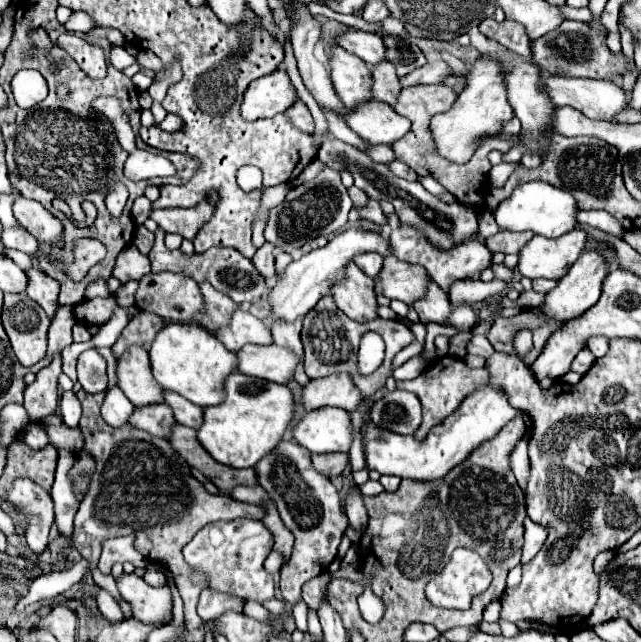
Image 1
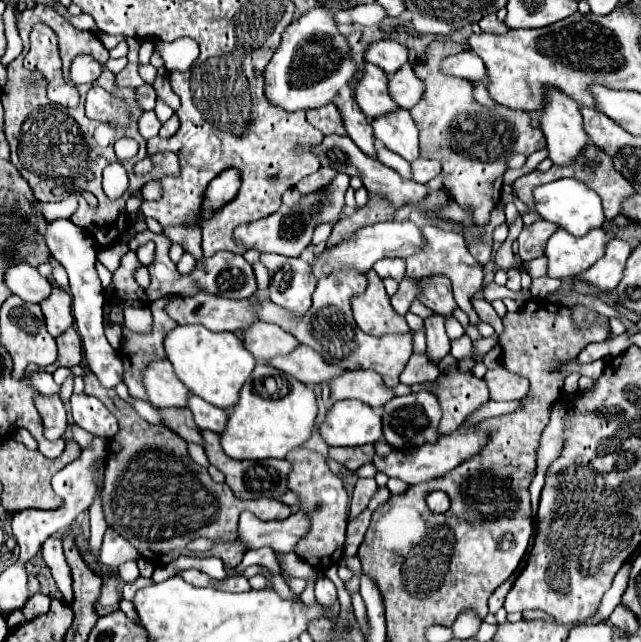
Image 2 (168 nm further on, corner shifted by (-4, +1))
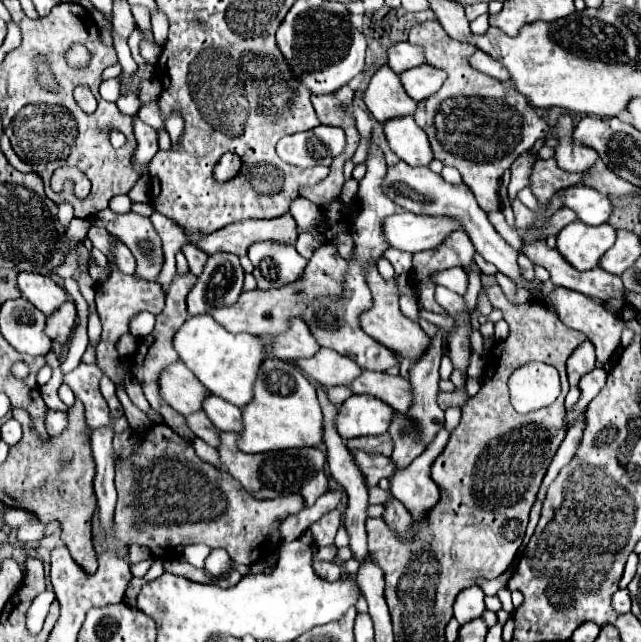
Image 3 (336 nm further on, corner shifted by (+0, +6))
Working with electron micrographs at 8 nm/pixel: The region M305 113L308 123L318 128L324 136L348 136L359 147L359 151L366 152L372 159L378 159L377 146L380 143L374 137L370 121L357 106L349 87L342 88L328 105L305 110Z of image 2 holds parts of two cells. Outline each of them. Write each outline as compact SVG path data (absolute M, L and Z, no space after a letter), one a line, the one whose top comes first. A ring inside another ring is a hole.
M349 87L342 88L334 96L333 103L338 106L339 114L342 114L343 127L347 136L354 141L359 151L366 152L366 155L377 158L377 146L380 145L374 137L374 130L371 129L370 121L357 106L355 98Z
M331 102L328 105L311 110L305 110L308 123L316 127L323 135L338 134L347 136L343 127L342 114L339 114L338 106Z

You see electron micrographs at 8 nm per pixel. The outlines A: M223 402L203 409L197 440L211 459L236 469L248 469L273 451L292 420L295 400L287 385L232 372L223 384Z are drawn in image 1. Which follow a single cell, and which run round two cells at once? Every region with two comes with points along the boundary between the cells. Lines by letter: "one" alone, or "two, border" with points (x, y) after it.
A: one

